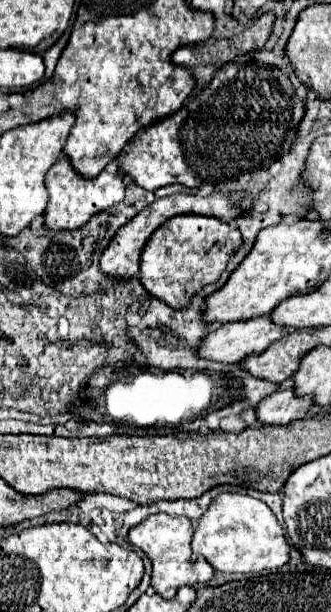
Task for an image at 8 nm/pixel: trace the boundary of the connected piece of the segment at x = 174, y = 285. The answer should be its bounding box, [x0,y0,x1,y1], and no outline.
[139,214,241,308]

